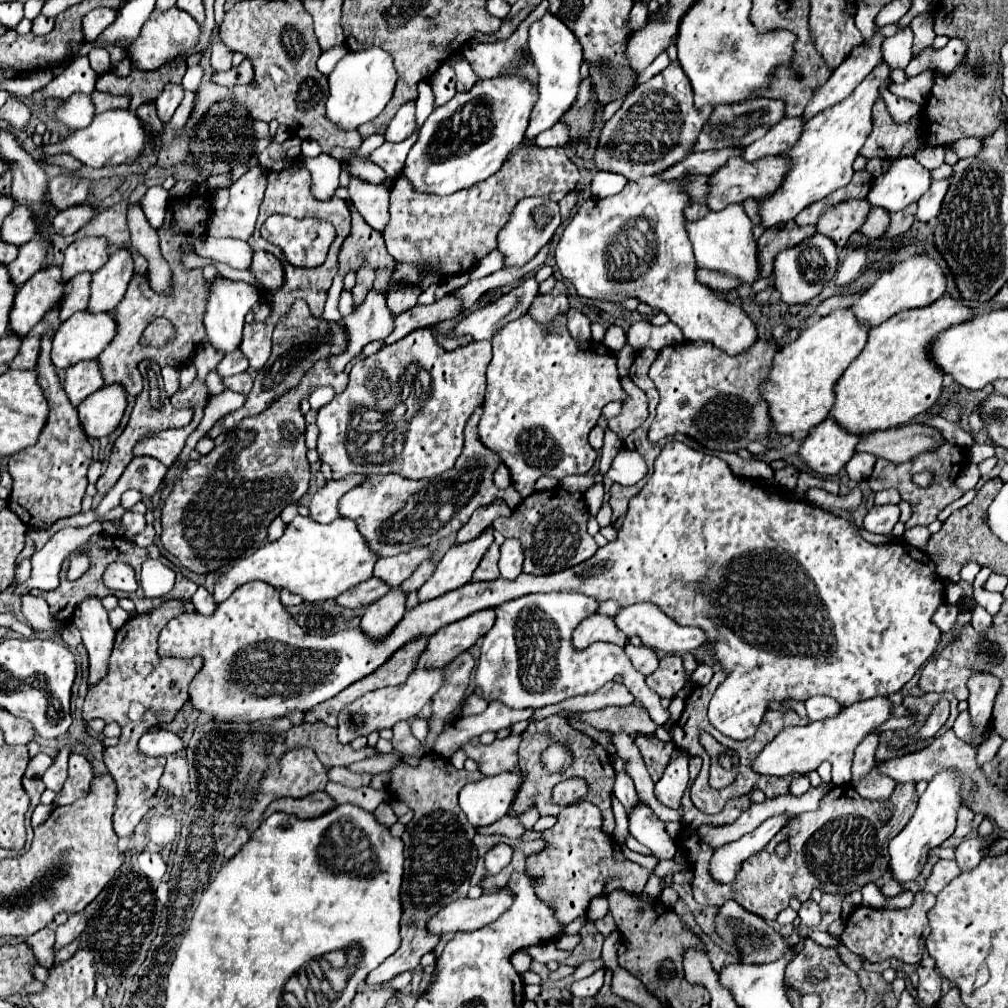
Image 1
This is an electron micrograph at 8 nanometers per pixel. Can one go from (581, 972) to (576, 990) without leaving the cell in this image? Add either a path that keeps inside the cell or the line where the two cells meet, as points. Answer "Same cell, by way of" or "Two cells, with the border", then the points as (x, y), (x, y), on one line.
Two cells, with the border (575, 980), (580, 981), (581, 979), (586, 979), (596, 971), (604, 969)

